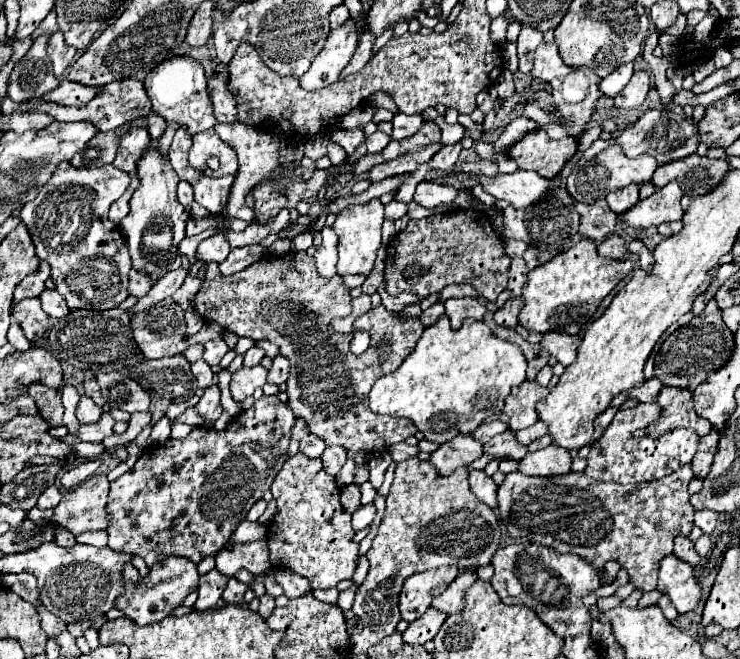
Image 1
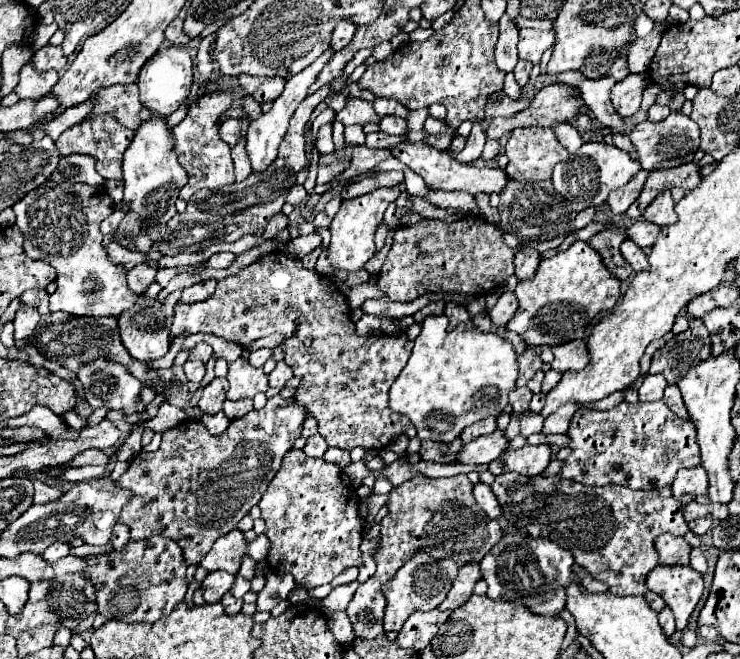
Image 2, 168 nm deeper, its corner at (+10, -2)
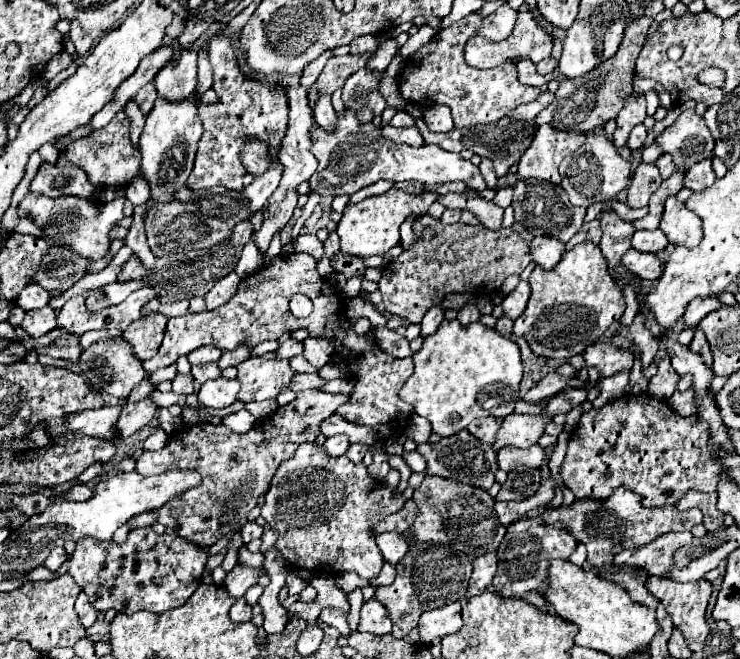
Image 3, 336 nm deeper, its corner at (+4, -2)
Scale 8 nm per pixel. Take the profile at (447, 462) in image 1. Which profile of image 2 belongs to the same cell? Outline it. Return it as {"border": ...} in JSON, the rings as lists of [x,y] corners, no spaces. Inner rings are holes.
{"border":[[[494,431],[492,435],[484,435],[474,439],[472,443],[464,445],[464,449],[460,451],[460,463],[482,463],[488,465],[494,459],[498,459],[506,447],[510,445],[510,441],[504,437],[504,431]]]}

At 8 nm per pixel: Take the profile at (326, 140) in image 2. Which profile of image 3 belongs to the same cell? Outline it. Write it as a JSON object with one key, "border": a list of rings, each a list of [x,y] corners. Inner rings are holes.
{"border":[[[330,97],[318,99],[316,109],[314,109],[314,121],[320,123],[320,127],[330,133],[330,131],[334,131],[334,127],[336,127],[336,125],[334,125],[334,119],[336,119],[336,111],[334,111],[332,105],[330,105]]]}

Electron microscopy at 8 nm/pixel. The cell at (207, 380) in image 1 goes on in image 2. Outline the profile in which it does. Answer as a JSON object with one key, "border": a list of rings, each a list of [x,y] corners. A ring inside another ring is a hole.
{"border":[[[186,361],[186,363],[184,363],[184,371],[186,371],[188,381],[200,383],[200,381],[204,379],[206,367],[204,367],[204,363],[200,363],[200,361]]]}

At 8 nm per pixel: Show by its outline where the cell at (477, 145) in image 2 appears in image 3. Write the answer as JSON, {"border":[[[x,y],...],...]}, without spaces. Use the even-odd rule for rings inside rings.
{"border":[[[482,157],[482,163],[480,163],[480,171],[482,171],[482,177],[486,181],[486,185],[490,189],[496,189],[496,173],[494,173],[494,167],[492,167],[492,161],[488,157]]]}

